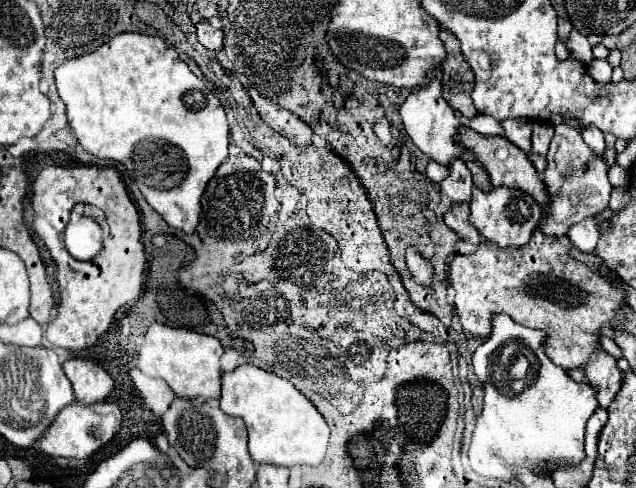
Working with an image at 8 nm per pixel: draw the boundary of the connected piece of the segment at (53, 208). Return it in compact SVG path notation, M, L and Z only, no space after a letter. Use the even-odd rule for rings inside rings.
M48 165L40 171L33 183L32 207L34 209L34 231L46 243L56 267L58 267L58 287L60 303L56 317L48 323L46 339L68 351L80 351L92 347L100 335L104 335L114 319L114 313L132 301L138 301L144 285L144 245L140 241L140 215L130 201L126 187L112 167L58 167ZM76 203L96 205L106 213L110 225L110 237L106 239L106 263L98 265L94 261L76 261L62 243L64 227L70 219L70 211Z

